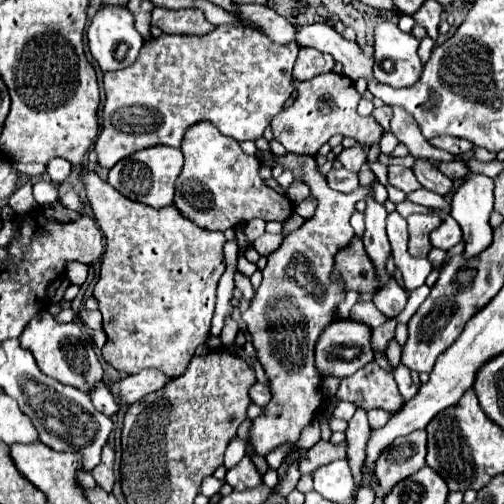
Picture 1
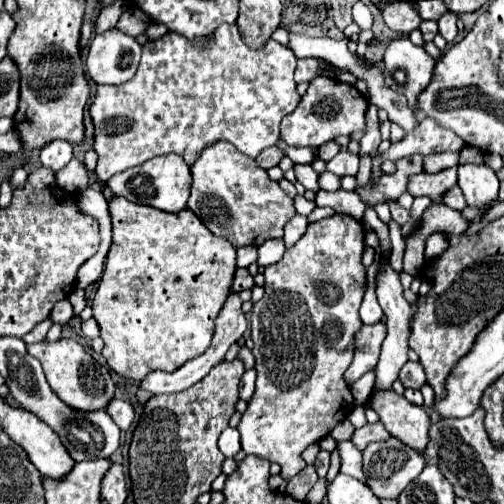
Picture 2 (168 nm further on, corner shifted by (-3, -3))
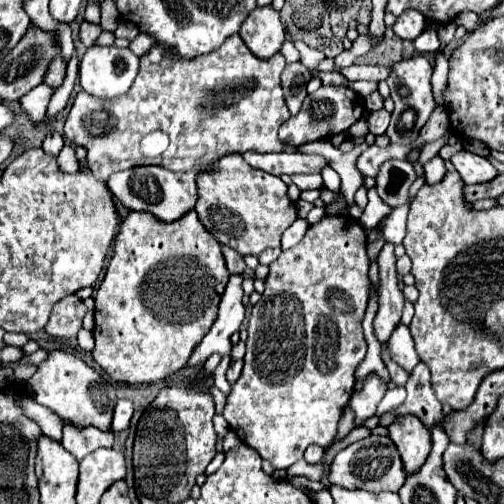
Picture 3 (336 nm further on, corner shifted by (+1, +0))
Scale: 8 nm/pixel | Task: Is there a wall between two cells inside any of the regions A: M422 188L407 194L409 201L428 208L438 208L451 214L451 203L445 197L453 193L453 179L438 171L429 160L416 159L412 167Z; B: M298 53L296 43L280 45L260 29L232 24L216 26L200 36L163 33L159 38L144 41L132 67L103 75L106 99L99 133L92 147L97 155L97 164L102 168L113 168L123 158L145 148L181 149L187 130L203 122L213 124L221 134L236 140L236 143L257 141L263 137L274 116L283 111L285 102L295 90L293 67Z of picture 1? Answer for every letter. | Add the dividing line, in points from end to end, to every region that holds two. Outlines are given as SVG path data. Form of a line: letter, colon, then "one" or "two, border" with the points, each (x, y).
A: two, border (422, 187), (435, 191), (444, 197)
B: one

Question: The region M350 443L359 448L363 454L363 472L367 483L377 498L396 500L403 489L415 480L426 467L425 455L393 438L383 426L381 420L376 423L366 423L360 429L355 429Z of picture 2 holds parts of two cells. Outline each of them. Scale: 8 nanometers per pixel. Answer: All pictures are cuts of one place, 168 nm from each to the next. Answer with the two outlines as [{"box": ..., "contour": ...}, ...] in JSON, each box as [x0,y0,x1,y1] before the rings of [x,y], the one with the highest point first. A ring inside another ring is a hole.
[{"box":[350,420,392,452],"contour":[[[381,420],[373,424],[366,423],[360,429],[355,429],[354,432],[350,443],[353,443],[361,452],[373,442],[385,441],[392,437],[381,423]]]},{"box":[363,439,426,500],"contour":[[[387,439],[369,444],[363,454],[363,472],[367,476],[367,483],[377,498],[396,500],[403,489],[415,480],[426,467],[425,455],[400,442],[399,439]]]}]

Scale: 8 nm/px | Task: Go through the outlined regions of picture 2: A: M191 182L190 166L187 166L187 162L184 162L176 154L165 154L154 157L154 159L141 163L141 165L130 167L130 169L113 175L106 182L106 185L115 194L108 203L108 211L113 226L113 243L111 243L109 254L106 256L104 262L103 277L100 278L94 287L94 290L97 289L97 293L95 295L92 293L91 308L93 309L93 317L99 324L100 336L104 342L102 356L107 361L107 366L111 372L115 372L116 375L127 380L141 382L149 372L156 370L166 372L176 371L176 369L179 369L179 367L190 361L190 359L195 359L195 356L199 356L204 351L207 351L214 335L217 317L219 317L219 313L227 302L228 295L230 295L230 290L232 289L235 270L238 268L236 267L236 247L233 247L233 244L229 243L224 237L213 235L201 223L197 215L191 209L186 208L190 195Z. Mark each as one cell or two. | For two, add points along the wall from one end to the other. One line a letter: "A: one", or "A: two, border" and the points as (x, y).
A: two, border (115, 195), (169, 212), (177, 212), (182, 208), (186, 208)

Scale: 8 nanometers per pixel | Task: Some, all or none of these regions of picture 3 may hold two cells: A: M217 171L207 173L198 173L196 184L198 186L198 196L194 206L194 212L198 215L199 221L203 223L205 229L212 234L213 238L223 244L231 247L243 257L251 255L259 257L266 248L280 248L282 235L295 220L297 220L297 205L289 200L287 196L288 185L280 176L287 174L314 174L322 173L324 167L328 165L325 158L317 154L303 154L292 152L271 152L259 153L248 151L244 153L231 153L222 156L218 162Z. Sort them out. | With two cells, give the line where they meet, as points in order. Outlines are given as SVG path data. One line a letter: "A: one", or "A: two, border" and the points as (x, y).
A: two, border (242, 153), (242, 157), (253, 167), (279, 176)

